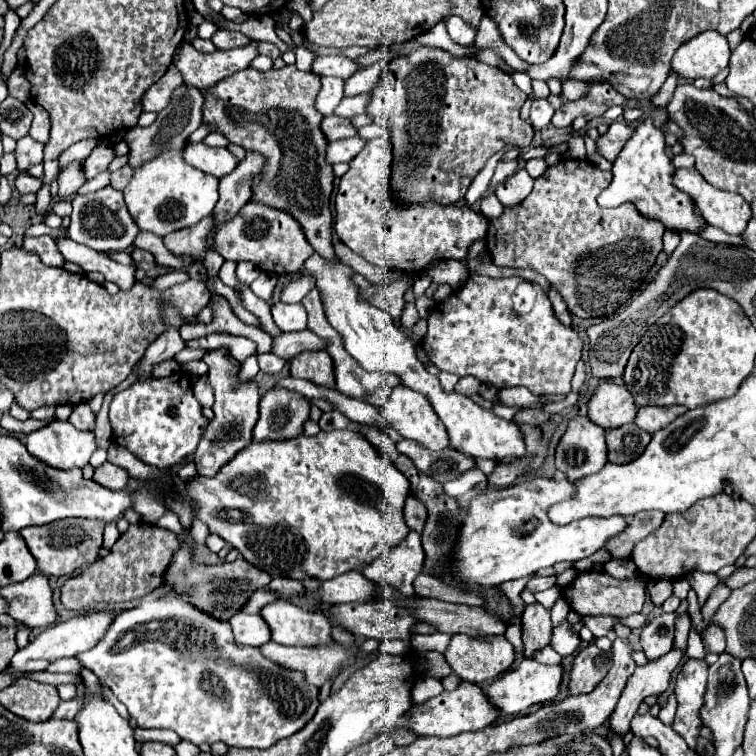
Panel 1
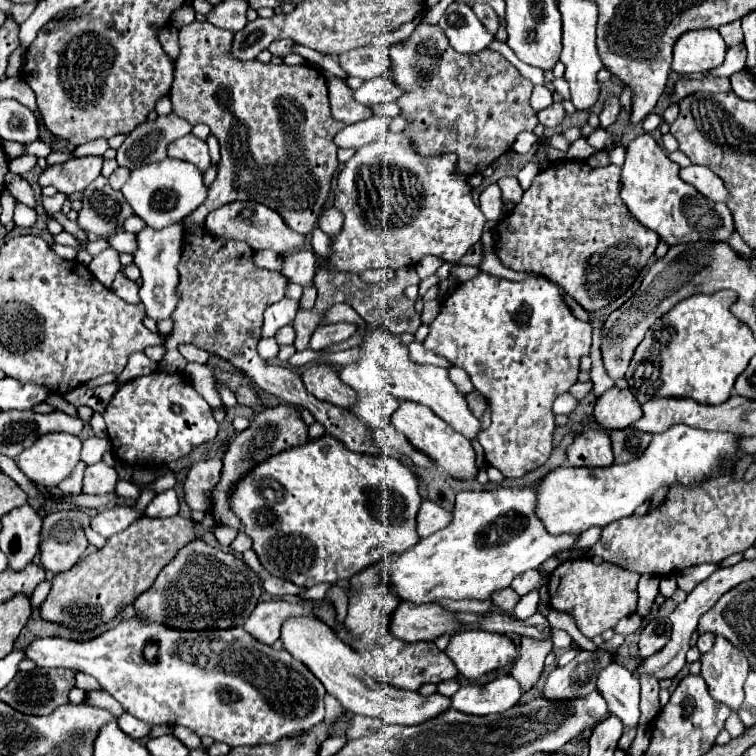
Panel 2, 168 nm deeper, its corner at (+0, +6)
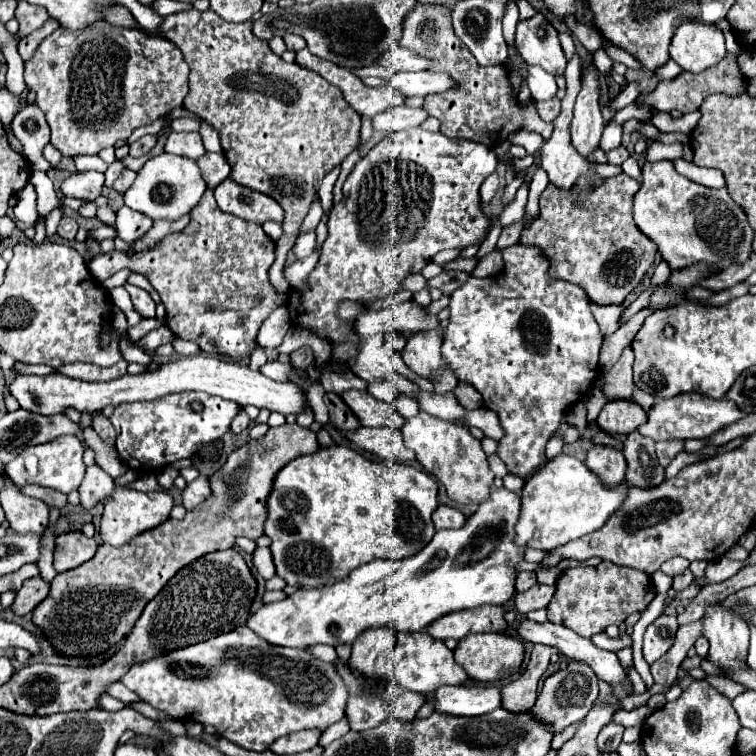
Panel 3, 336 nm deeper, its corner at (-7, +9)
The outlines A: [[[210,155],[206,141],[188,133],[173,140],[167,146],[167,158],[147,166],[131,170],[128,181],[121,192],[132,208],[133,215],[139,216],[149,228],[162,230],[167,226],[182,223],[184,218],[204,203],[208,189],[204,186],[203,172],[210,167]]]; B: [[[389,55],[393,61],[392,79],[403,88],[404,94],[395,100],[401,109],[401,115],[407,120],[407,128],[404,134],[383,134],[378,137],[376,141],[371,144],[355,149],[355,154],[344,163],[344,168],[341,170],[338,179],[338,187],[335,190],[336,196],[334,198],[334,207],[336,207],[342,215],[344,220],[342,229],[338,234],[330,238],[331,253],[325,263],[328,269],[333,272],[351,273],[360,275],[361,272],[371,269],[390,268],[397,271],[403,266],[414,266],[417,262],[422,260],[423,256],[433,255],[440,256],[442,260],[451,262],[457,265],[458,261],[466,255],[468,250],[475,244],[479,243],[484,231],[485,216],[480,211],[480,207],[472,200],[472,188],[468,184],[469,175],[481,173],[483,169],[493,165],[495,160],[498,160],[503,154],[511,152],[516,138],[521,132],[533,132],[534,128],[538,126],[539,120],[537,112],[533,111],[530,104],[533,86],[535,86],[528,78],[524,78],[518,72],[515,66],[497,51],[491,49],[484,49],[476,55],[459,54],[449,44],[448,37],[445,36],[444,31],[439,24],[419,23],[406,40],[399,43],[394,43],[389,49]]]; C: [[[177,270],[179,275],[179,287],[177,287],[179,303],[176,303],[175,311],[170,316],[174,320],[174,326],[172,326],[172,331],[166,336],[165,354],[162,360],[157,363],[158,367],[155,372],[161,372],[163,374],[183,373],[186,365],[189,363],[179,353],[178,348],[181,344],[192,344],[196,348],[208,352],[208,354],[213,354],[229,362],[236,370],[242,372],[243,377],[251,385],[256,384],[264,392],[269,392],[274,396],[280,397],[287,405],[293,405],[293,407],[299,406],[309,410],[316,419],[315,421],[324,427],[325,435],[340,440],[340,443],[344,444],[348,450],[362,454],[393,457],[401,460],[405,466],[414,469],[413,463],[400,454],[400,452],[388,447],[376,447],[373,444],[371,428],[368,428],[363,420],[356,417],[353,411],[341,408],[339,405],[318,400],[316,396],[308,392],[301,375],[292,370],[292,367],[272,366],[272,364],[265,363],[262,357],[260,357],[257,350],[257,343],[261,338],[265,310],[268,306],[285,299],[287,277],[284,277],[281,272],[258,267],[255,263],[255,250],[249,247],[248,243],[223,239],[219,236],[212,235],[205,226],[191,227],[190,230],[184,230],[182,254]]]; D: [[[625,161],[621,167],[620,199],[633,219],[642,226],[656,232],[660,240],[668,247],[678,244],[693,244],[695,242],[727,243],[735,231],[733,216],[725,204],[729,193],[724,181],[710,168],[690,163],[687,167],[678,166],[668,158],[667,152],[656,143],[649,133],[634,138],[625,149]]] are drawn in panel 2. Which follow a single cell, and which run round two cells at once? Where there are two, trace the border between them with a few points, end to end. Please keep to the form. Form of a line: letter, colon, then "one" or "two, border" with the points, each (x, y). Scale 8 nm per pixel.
A: two, border (167, 157), (190, 161), (202, 173)
B: two, border (404, 133), (421, 155), (427, 157), (435, 153), (454, 153), (456, 168), (468, 175)
C: one
D: two, border (681, 167), (678, 170), (678, 175), (682, 179), (693, 185), (710, 199), (724, 203)

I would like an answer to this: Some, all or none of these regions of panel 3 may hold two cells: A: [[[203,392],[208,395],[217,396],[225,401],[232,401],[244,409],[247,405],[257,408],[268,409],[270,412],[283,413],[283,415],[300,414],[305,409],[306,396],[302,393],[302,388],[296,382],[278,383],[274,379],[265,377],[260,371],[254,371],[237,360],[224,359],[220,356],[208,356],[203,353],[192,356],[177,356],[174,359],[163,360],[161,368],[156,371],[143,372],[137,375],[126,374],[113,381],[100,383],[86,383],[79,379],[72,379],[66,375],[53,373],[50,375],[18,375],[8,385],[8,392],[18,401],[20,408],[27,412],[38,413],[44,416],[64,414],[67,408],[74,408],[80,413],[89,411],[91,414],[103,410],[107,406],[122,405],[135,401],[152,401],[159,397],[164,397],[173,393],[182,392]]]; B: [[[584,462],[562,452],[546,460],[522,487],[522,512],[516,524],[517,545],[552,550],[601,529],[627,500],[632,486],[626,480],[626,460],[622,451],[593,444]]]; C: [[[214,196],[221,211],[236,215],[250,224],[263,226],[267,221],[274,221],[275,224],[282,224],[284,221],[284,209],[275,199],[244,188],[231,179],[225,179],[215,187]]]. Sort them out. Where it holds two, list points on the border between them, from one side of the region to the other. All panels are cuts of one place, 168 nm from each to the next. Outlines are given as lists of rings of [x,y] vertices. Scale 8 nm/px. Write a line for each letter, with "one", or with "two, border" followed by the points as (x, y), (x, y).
A: one
B: two, border (584, 461), (607, 486), (612, 486), (623, 479), (625, 480)
C: one

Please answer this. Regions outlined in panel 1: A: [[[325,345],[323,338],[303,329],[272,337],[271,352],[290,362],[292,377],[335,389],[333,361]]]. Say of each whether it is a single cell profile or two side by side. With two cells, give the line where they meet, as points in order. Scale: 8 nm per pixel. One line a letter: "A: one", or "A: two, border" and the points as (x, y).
A: two, border (324, 349), (304, 350), (288, 360)

